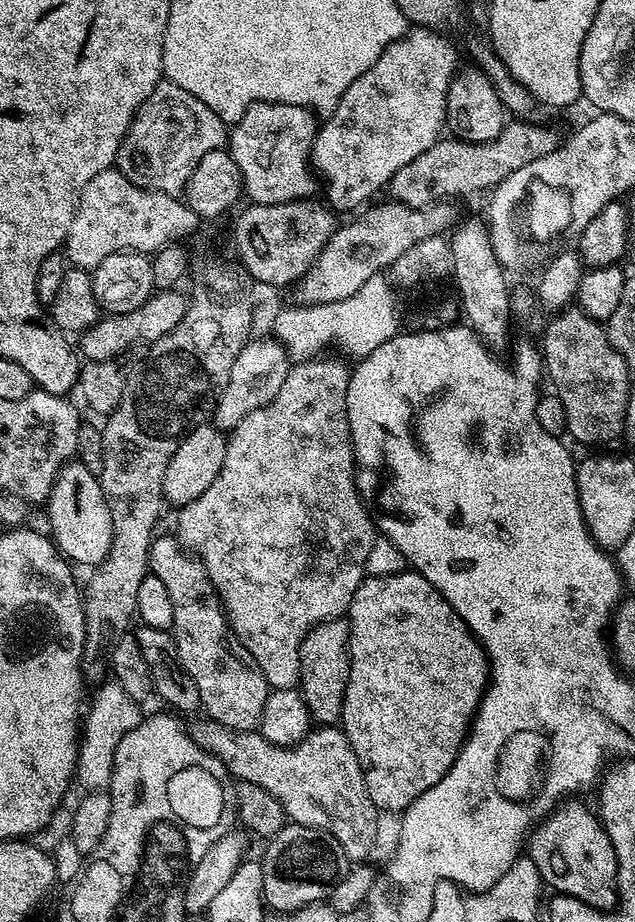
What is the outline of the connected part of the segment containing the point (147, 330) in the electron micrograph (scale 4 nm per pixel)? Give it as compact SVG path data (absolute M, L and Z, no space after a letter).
M156 290L149 300L138 306L138 310L130 310L130 314L105 315L97 320L96 324L85 329L79 337L81 348L79 351L83 359L85 361L115 360L121 355L119 352L126 351L131 344L151 346L155 340L161 340L166 334L170 334L174 326L178 326L178 322L182 322L188 309L188 301L189 297L183 296L180 290Z

